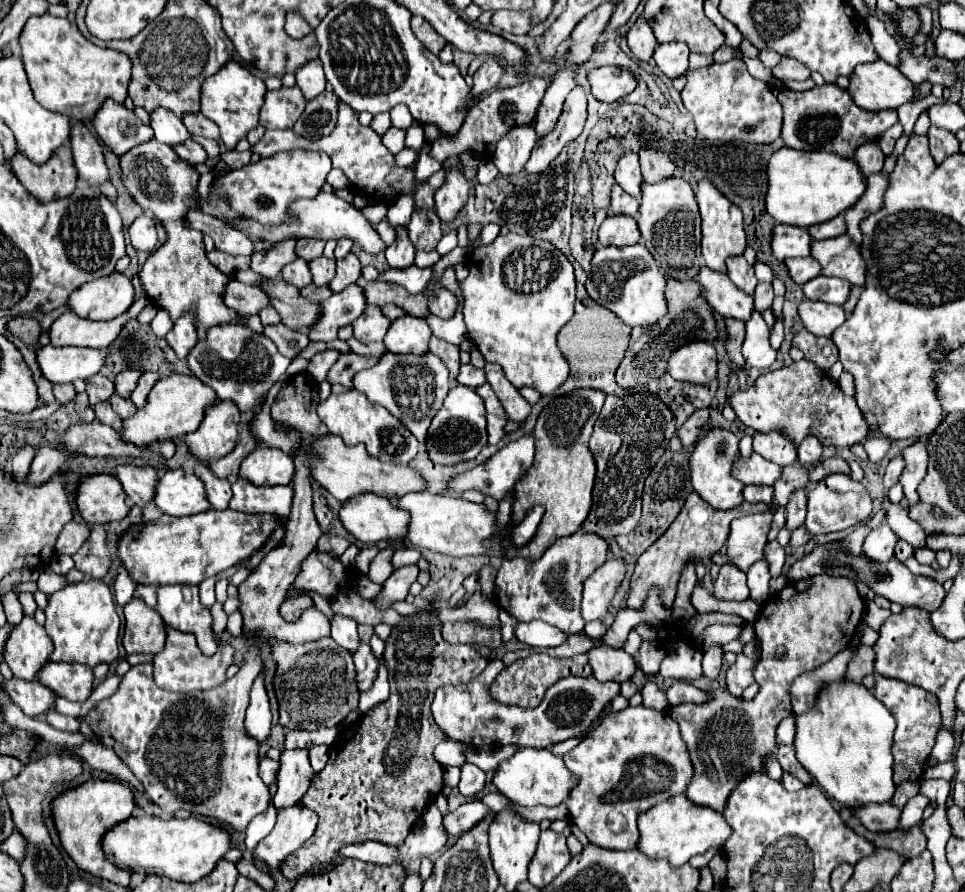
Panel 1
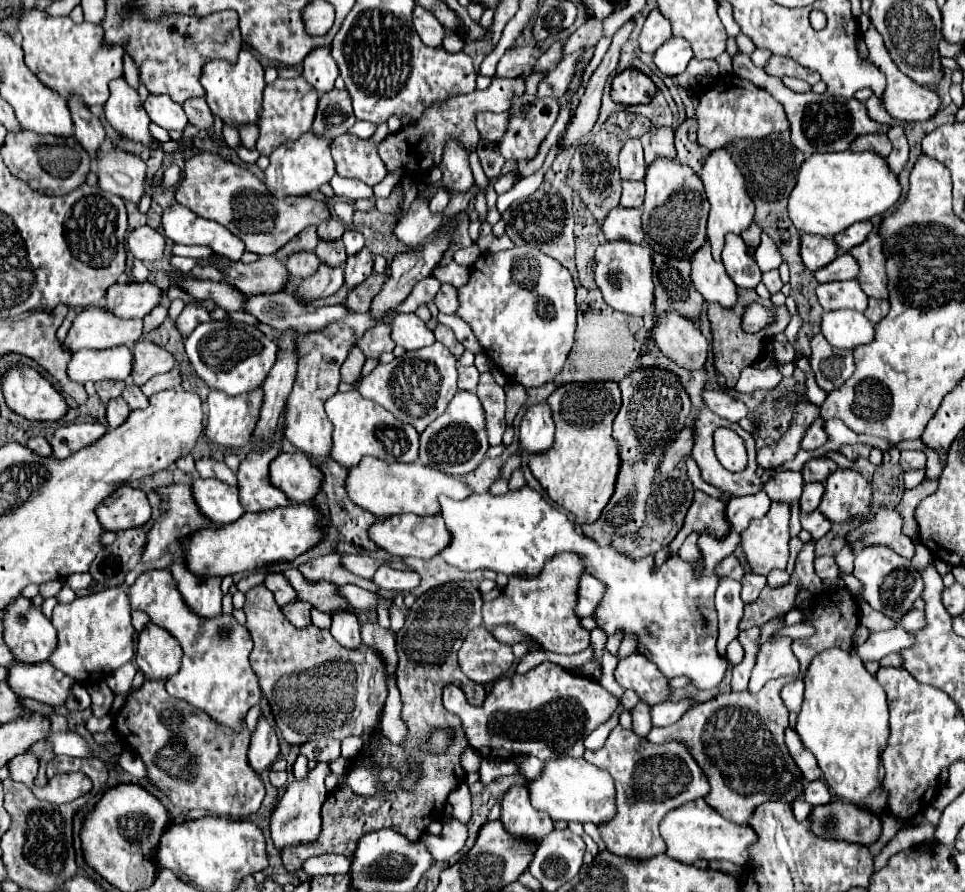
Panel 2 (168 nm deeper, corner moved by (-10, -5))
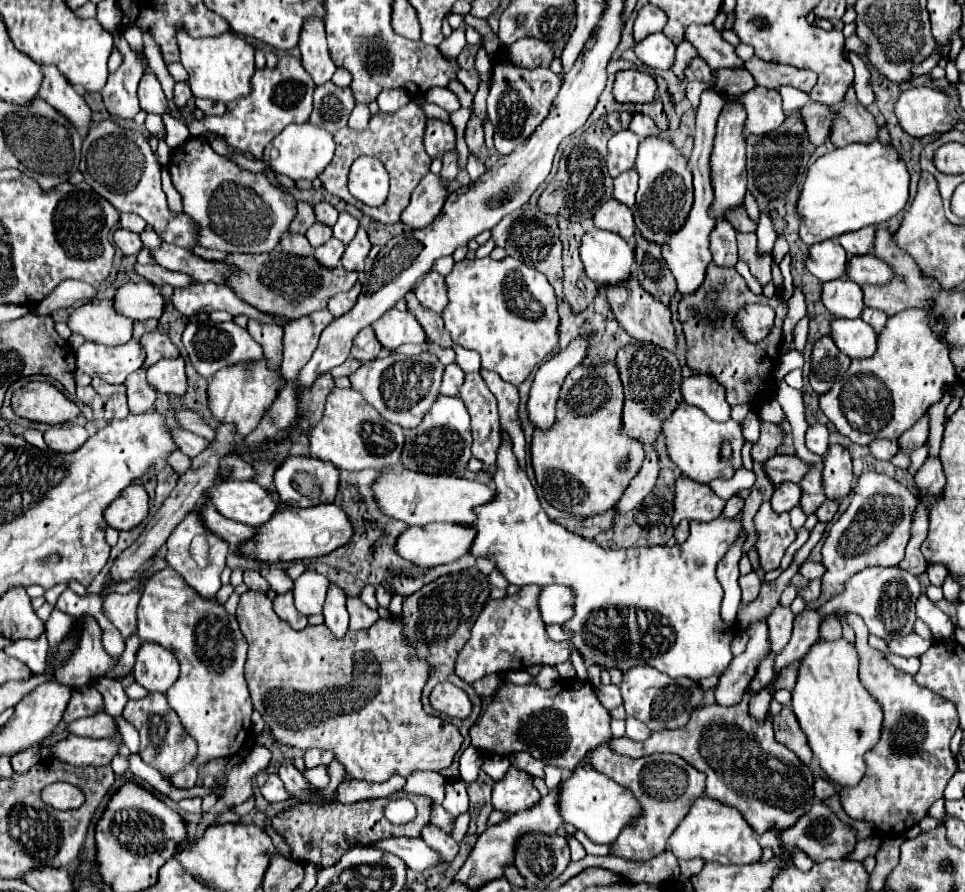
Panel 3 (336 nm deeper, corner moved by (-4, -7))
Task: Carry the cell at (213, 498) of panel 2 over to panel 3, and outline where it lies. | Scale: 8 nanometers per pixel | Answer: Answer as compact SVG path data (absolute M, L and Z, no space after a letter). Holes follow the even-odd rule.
M230 481L214 483L204 497L216 507L226 519L260 527L278 509L278 503L254 481Z

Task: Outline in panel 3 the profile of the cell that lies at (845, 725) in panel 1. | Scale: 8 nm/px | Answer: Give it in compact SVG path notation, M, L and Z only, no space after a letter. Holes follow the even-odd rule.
M836 639L810 647L800 663L798 681L792 691L792 711L826 777L838 787L860 783L866 773L864 755L878 743L884 715L880 703L864 691L858 677L858 653L852 643Z

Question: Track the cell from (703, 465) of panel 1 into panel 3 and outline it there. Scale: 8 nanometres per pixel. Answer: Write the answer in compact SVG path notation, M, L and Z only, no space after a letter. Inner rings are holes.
M680 403L680 407L674 411L674 415L670 415L670 419L664 423L662 433L666 435L666 447L668 447L670 459L692 481L706 485L714 479L732 479L732 475L742 467L740 449L744 445L744 437L742 437L740 423L736 423L734 419L730 419L726 423L716 423L702 409ZM722 439L728 439L732 443L734 453L732 453L730 461L720 461L720 457L718 457ZM704 455L706 455L706 459L704 459ZM722 467L724 467L724 473L722 473Z

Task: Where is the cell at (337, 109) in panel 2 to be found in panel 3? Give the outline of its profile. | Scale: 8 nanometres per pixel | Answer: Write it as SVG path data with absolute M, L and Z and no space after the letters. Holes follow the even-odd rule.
M328 81L314 91L314 111L310 115L310 123L334 135L342 127L346 127L352 109L354 99L350 87L340 89Z

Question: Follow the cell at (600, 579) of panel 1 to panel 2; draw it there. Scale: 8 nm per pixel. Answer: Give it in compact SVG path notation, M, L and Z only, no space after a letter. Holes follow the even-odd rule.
M582 575L580 577L580 581L578 581L578 605L576 605L576 613L578 613L578 617L590 617L594 611L596 611L596 607L598 607L598 601L602 599L602 591L604 589L604 585L598 581L598 579L594 579L592 575Z

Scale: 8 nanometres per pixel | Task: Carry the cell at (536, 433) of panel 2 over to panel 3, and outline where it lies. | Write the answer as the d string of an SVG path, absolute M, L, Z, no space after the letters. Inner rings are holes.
M576 339L568 345L568 349L554 355L536 371L536 377L530 389L530 399L526 403L528 419L534 425L534 429L548 431L548 427L552 427L554 405L558 399L560 383L564 381L566 373L584 359L586 349L588 349L588 343L584 339Z

